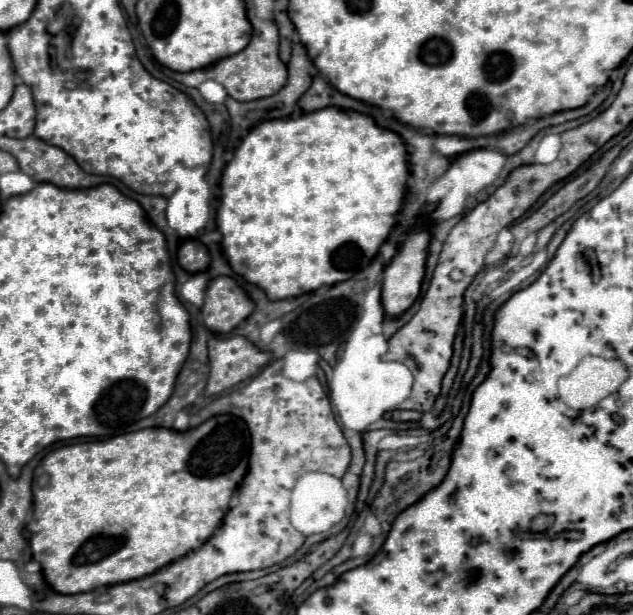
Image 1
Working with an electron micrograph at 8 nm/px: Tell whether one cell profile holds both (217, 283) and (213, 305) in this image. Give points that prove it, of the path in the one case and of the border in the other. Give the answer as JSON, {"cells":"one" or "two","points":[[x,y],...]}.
{"cells":"one","points":[[213,294]]}

